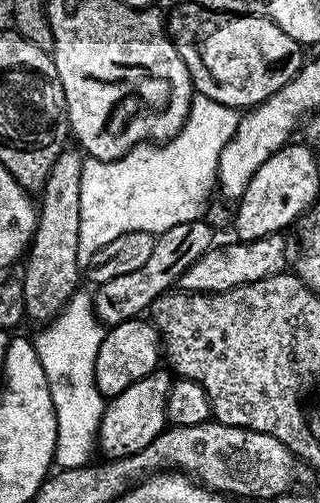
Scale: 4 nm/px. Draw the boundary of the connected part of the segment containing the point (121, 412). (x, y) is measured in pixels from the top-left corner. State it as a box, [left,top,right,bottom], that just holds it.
[98,368,173,459]

